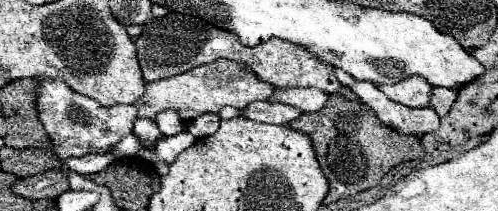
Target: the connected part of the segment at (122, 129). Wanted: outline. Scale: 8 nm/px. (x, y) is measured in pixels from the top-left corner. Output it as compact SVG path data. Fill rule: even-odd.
M40 80L38 90L38 116L46 128L56 156L64 162L74 156L86 154L106 154L110 152L124 136L132 132L132 124L138 108L134 105L115 105L106 108L92 98L72 92L60 80Z

